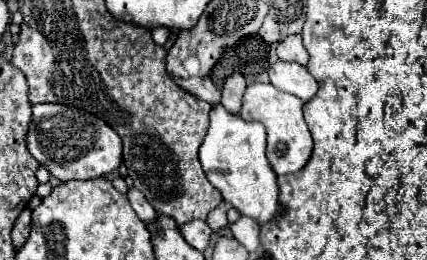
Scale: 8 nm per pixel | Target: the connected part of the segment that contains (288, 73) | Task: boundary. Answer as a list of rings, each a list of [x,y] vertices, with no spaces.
[[[277,61],[269,69],[269,79],[271,79],[271,83],[279,91],[293,93],[293,95],[297,95],[303,101],[311,101],[317,95],[317,91],[319,91],[319,83],[299,63],[283,63],[283,61]]]

